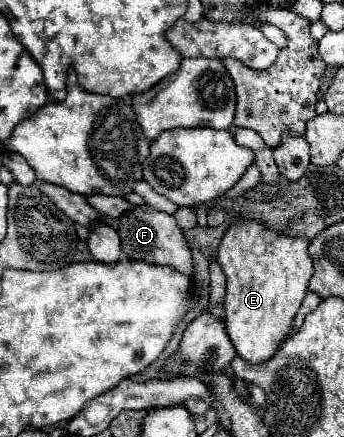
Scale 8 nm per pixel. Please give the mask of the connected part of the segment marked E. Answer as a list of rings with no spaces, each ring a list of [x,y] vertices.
[[[236,220],[226,236],[222,238],[222,246],[218,248],[218,264],[226,274],[226,330],[238,352],[238,356],[250,364],[268,362],[282,346],[282,342],[290,334],[290,326],[294,316],[308,292],[308,280],[312,278],[312,258],[308,256],[306,238],[284,238],[258,226],[254,220]]]

